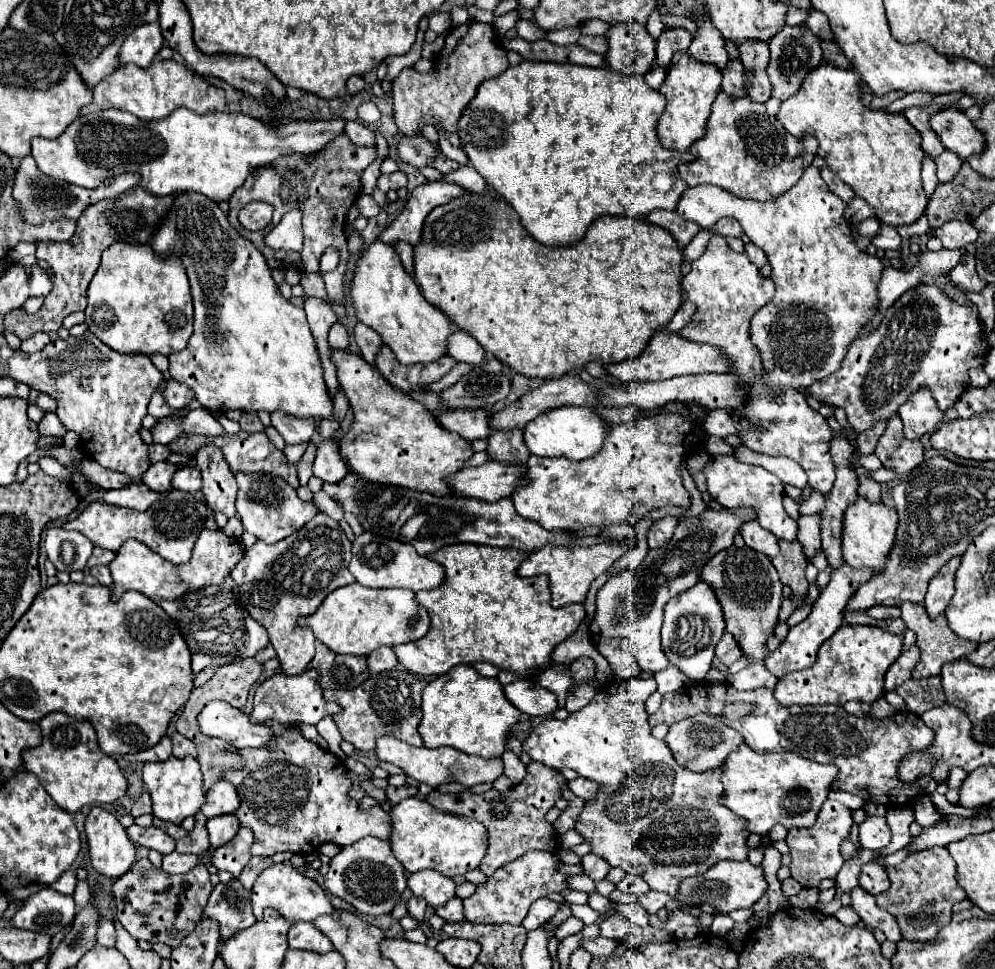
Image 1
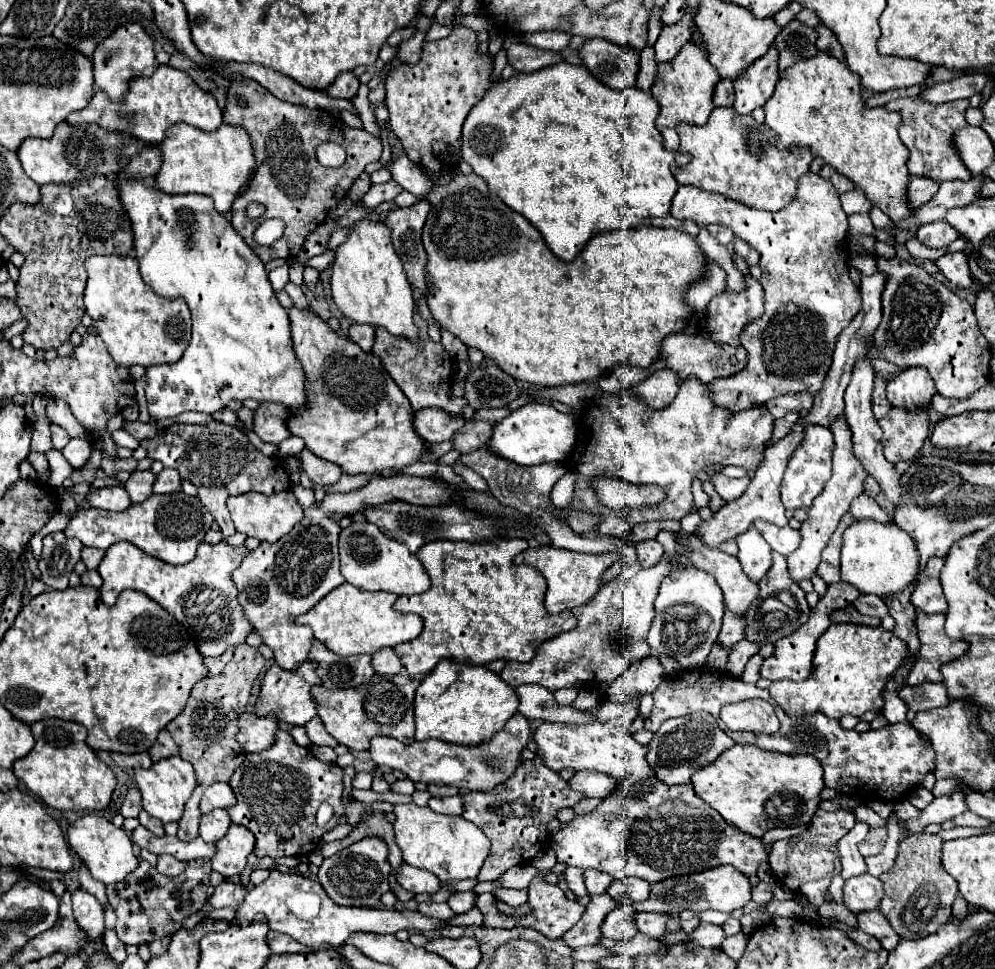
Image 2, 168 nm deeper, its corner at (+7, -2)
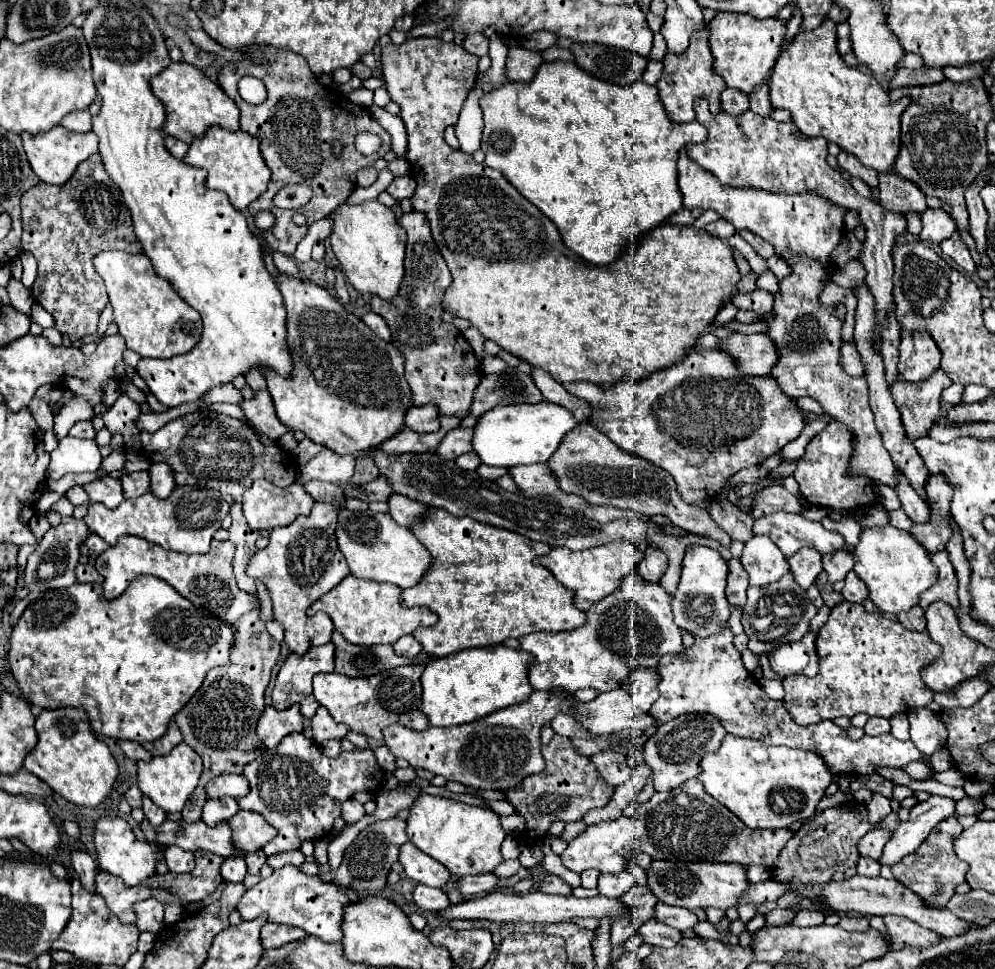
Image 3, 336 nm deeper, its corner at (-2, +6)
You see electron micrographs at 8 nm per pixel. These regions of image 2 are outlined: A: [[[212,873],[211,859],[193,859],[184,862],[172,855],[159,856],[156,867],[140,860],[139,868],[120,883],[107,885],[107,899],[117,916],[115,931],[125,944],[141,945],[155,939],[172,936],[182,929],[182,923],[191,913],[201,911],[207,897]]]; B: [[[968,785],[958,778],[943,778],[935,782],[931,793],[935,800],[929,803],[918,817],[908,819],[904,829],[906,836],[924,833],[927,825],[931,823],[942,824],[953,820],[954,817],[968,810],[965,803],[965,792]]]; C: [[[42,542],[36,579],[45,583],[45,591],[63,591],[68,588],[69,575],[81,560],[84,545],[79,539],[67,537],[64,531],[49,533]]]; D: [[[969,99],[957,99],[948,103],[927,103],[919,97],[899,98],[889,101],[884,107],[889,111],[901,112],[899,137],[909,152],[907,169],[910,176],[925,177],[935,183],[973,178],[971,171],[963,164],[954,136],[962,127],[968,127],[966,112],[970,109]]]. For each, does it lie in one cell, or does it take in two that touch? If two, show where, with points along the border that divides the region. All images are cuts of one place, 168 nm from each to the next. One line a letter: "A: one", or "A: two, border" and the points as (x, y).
A: two, border (188, 862), (186, 867), (177, 876), (166, 876), (159, 872), (156, 867)
B: two, border (956, 778), (955, 780), (959, 785), (954, 790), (935, 798)
C: one
D: one

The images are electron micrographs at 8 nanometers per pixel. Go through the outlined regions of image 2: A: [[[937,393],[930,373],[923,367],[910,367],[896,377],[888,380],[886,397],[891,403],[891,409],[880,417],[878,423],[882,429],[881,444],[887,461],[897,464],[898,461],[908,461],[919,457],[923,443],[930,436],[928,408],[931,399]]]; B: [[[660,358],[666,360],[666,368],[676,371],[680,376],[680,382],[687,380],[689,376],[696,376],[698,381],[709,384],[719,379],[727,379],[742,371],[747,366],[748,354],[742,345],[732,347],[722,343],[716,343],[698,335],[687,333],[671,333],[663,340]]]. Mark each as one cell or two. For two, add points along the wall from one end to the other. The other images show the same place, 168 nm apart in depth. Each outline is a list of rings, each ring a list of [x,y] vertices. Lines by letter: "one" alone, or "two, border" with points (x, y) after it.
A: two, border (892, 406), (907, 408), (910, 411), (917, 411), (923, 407), (927, 408)
B: one

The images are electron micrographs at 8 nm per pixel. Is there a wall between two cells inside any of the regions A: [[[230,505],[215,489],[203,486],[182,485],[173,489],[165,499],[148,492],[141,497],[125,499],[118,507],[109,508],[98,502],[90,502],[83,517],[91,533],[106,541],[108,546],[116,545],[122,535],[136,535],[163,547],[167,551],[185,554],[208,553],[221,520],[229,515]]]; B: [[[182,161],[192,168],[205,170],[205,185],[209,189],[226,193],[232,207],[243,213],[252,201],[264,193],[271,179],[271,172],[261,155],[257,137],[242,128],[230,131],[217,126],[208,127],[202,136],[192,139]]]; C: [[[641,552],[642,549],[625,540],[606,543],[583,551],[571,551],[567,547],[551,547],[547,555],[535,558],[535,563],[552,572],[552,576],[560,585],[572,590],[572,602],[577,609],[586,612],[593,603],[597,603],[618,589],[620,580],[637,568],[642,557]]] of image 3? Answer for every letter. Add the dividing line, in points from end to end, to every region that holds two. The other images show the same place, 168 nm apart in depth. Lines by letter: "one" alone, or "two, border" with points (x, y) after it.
A: one
B: one
C: one

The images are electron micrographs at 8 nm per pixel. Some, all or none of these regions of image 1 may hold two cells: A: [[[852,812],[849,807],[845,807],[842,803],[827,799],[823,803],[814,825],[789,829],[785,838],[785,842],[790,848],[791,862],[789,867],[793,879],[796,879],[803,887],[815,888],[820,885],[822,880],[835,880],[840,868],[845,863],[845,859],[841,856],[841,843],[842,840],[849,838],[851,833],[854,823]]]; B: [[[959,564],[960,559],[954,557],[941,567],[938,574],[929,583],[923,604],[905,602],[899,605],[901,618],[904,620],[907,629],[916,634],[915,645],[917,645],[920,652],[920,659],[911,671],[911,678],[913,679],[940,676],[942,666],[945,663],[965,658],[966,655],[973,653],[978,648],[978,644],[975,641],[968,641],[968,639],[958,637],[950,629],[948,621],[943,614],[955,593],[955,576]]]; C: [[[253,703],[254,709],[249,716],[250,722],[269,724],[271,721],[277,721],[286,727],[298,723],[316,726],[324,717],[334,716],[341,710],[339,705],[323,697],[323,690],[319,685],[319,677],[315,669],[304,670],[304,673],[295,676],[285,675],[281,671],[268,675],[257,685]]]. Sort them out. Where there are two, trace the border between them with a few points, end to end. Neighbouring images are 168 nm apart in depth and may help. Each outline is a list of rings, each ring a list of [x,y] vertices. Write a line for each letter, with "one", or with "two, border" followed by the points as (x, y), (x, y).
A: one
B: two, border (923, 604), (925, 612), (932, 618), (938, 614), (943, 614)
C: one

